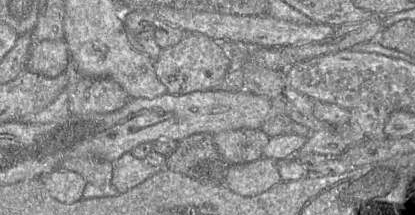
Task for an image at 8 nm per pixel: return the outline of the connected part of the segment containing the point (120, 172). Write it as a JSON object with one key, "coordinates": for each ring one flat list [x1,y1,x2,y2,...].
{"coordinates":[[131,152,124,153,113,162,111,185,125,193,152,176,157,169,145,159,138,159]]}

